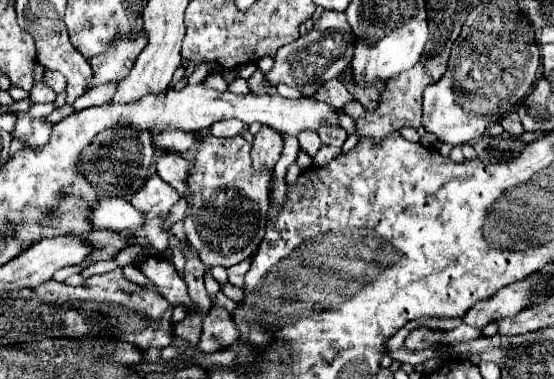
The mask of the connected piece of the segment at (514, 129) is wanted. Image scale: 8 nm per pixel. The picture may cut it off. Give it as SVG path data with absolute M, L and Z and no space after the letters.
M512 111L512 113L508 113L506 117L502 117L502 127L510 133L510 135L522 135L524 133L524 129L522 129L522 123L520 123L520 119L518 119L518 115Z

